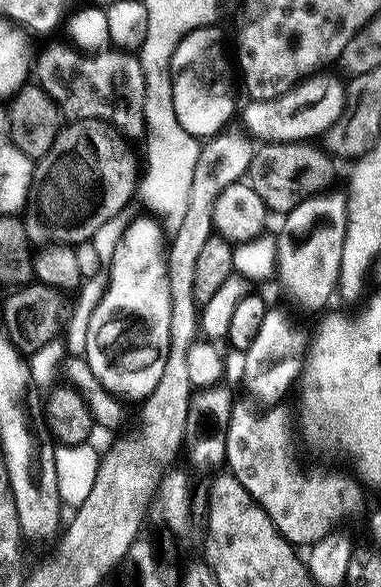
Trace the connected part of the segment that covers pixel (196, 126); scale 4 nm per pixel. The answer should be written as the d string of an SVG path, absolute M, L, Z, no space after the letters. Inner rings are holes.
M217 25L200 27L189 34L187 45L182 46L179 57L174 58L171 64L173 76L173 97L178 101L189 99L189 119L187 115L187 126L194 139L204 141L212 139L214 135L220 135L222 131L230 126L229 118L234 118L238 110L239 102L233 96L233 79L235 83L235 67L231 62L231 55L221 51L221 31Z

